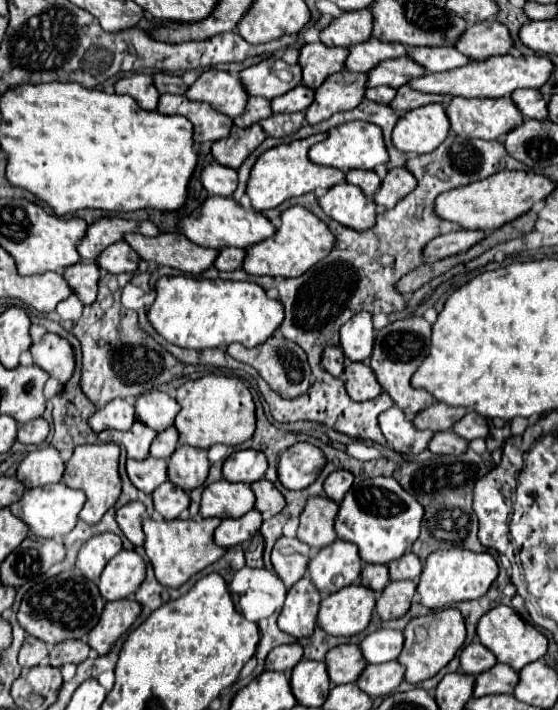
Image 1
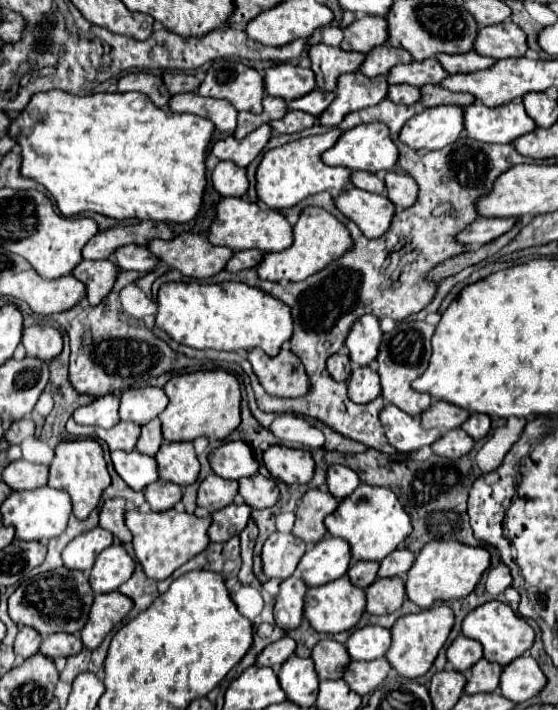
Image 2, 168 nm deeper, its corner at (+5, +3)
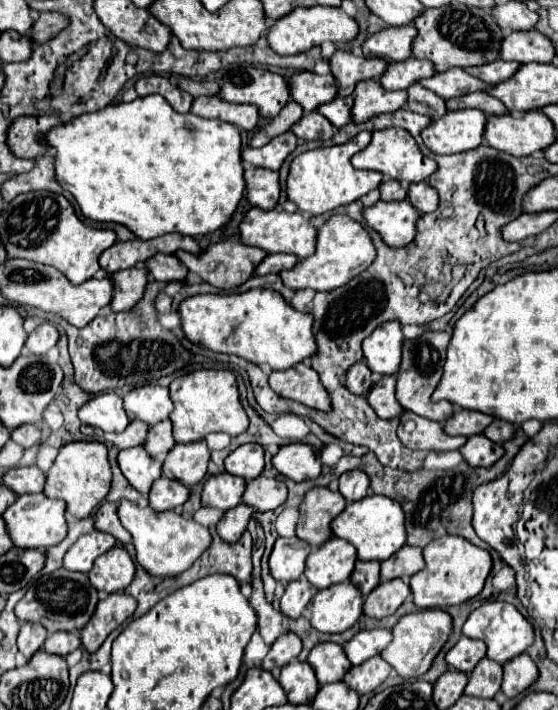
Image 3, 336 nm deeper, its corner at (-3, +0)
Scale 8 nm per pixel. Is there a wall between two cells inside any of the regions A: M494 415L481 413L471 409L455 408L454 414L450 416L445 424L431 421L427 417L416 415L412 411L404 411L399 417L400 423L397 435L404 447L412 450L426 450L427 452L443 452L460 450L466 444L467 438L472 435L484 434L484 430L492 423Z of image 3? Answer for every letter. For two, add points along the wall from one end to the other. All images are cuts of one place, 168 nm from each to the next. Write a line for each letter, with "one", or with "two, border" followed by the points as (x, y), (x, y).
A: two, border (443, 424), (442, 428), (447, 434), (467, 437)

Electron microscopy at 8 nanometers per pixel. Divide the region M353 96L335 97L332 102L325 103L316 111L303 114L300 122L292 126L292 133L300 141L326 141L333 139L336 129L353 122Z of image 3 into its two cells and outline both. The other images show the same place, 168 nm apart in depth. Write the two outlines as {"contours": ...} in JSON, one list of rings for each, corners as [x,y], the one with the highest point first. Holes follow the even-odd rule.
{"contours":[[[[353,96],[349,97],[335,97],[332,102],[325,103],[324,106],[318,107],[320,112],[326,119],[331,120],[334,127],[342,128],[353,122],[352,106],[354,106]]],[[[316,110],[303,114],[291,131],[300,141],[326,141],[334,138],[336,128],[331,120]]]]}

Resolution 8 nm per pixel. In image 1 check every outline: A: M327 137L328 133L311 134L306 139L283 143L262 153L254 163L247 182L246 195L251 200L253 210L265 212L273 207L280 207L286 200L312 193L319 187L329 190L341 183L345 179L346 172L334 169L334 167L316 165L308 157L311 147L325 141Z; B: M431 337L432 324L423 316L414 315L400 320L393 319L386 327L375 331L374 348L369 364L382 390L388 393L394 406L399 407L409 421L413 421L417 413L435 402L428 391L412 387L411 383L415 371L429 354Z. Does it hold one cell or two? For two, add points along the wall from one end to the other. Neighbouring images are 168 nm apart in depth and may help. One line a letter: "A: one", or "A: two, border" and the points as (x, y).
A: one
B: one

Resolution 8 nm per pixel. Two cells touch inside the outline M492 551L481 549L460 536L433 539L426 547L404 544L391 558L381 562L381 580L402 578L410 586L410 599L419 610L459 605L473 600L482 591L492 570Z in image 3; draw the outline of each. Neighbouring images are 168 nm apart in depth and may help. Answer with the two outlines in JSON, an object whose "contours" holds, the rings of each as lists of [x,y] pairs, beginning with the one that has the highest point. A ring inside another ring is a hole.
{"contours":[[[[446,535],[423,547],[424,568],[408,578],[411,596],[419,610],[459,605],[482,591],[492,570],[492,551],[481,549],[460,536]]],[[[404,544],[391,558],[381,562],[381,580],[408,578],[424,568],[423,548]]]]}

